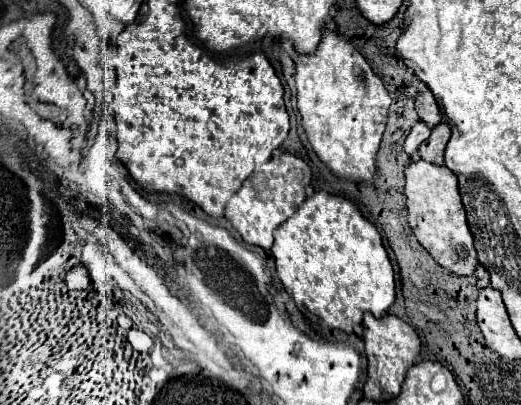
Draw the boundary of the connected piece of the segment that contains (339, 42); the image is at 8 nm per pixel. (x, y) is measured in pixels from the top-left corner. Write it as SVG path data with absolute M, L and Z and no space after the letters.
M326 28L316 52L298 54L294 58L294 80L302 128L316 156L336 176L372 180L378 144L386 128L386 112L392 100L364 56L354 50L348 40L342 40L338 32Z

